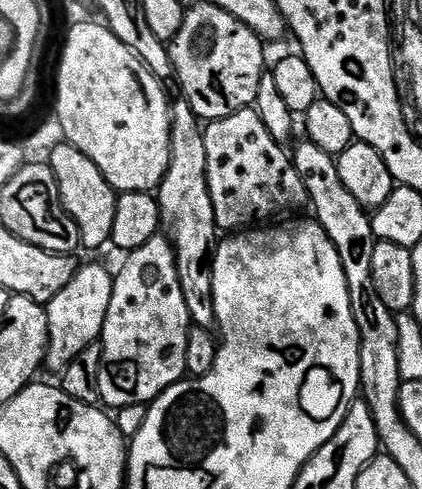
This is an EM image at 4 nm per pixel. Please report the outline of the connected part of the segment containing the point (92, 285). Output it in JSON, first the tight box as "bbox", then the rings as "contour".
{"bbox":[47,265,114,370],"contour":[[[81,265],[76,275],[47,303],[48,312],[48,353],[47,369],[64,370],[88,345],[99,339],[104,331],[106,312],[110,308],[110,296],[114,278],[104,266]]]}

